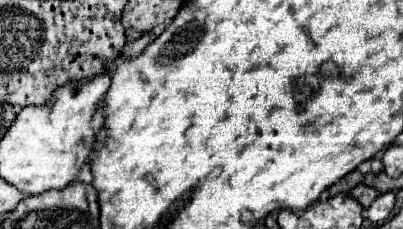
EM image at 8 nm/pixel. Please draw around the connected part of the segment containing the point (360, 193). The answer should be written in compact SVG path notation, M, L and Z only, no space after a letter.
M358 185L358 187L354 187L352 191L350 191L350 195L362 205L362 207L370 207L370 203L374 201L374 197L378 197L378 191L376 189L372 189L372 187L368 187L368 185Z

